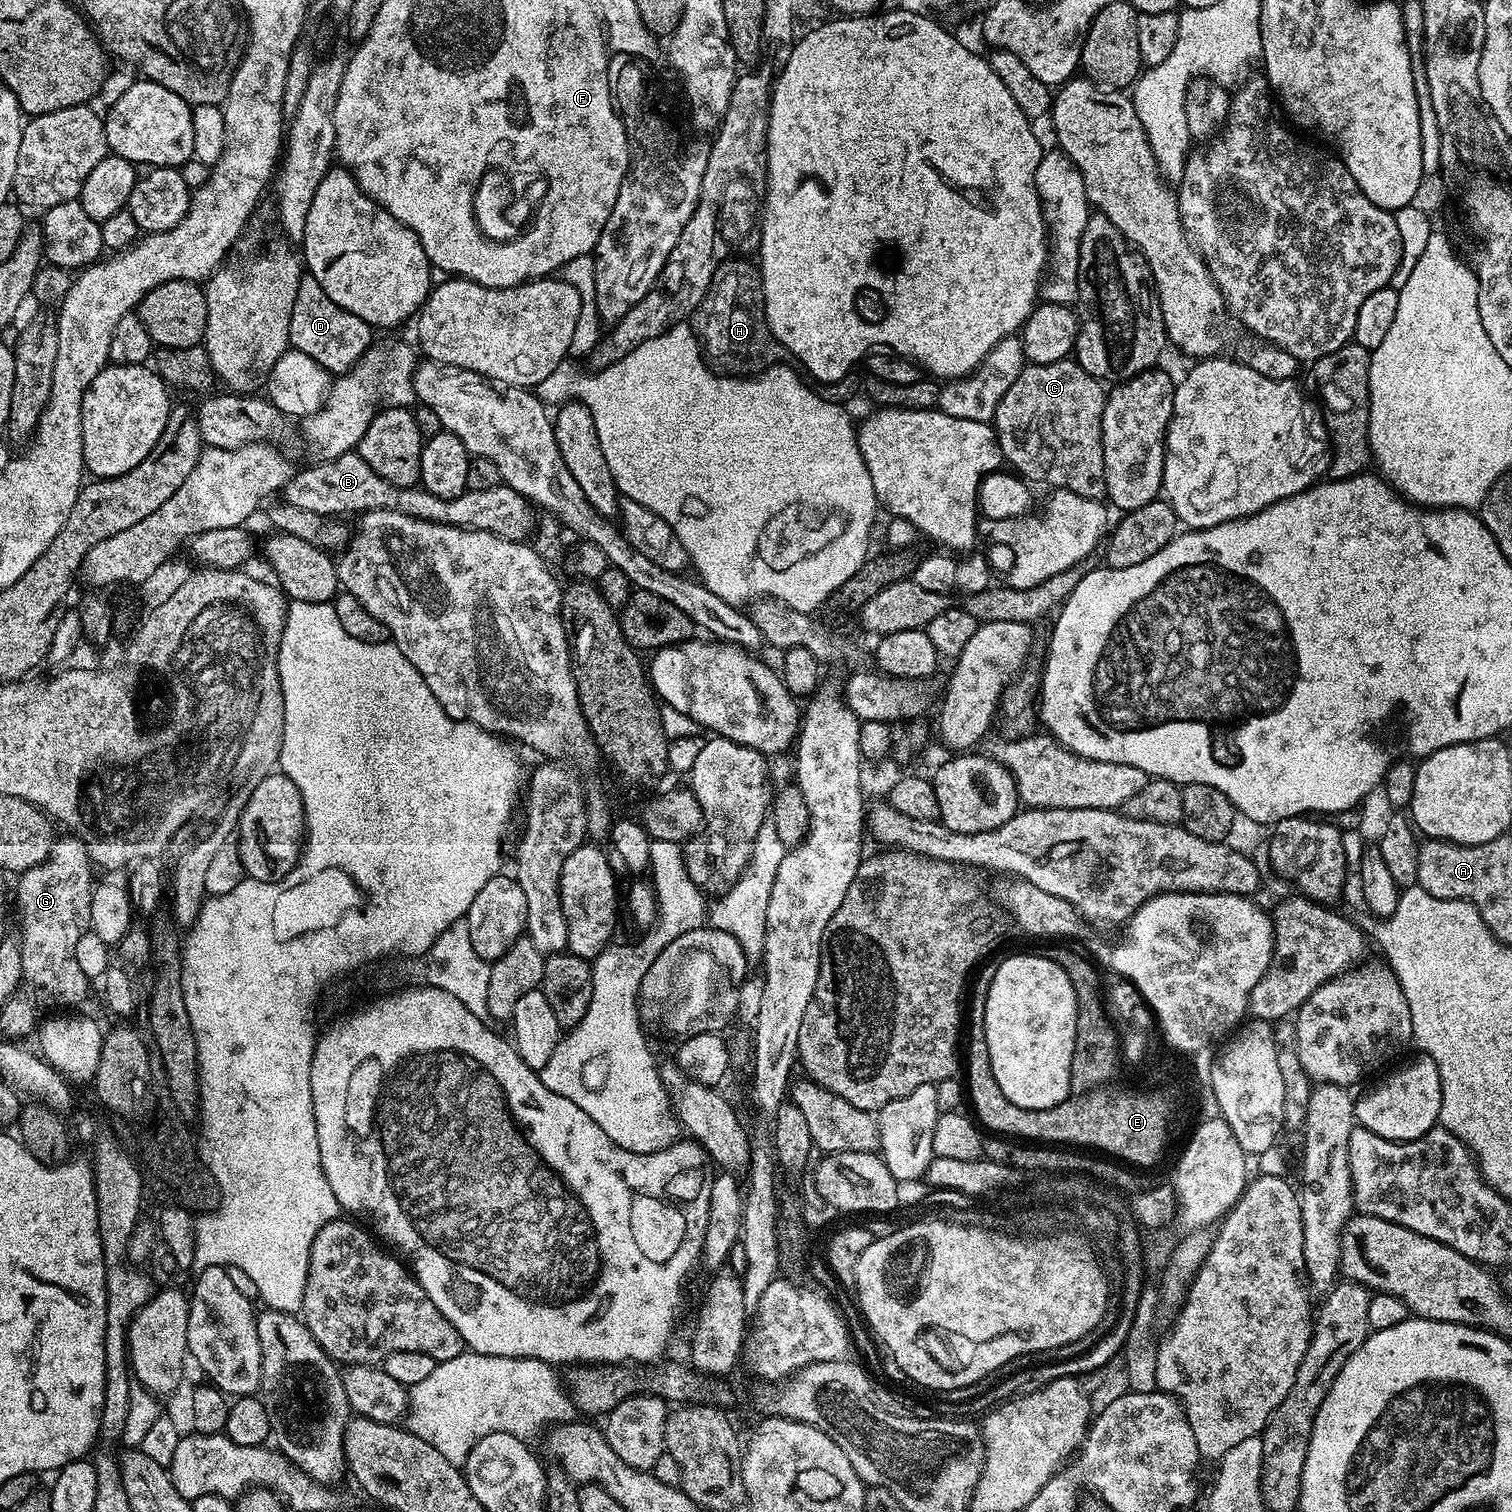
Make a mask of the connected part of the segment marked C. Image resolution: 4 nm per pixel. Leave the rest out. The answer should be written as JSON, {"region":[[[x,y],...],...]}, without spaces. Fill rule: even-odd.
{"region":[[[1069,358],[1058,362],[1050,362],[1049,364],[1028,364],[1020,371],[1018,378],[1014,378],[1014,386],[1010,386],[1010,390],[1006,390],[1006,394],[1002,394],[1002,402],[998,402],[998,410],[994,417],[994,427],[996,429],[996,441],[1000,443],[1001,457],[1007,463],[1009,460],[1013,464],[1011,467],[1028,482],[1037,480],[1040,484],[1049,484],[1047,487],[1052,490],[1065,488],[1082,498],[1103,501],[1106,496],[1107,486],[1103,472],[1103,430],[1100,425],[1100,419],[1103,416],[1105,397],[1105,385],[1101,381],[1095,380],[1090,374],[1086,374],[1086,370],[1082,370],[1082,366],[1076,363],[1075,359]]]}

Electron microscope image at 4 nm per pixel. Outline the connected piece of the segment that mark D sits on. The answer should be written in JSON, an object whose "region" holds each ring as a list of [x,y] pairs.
{"region":[[[301,275],[298,292],[294,294],[294,314],[290,314],[289,345],[301,351],[314,362],[320,363],[329,374],[347,372],[364,356],[364,351],[374,343],[374,329],[371,324],[362,322],[350,310],[342,310],[338,302],[333,302],[330,294],[318,286],[310,275]]]}

